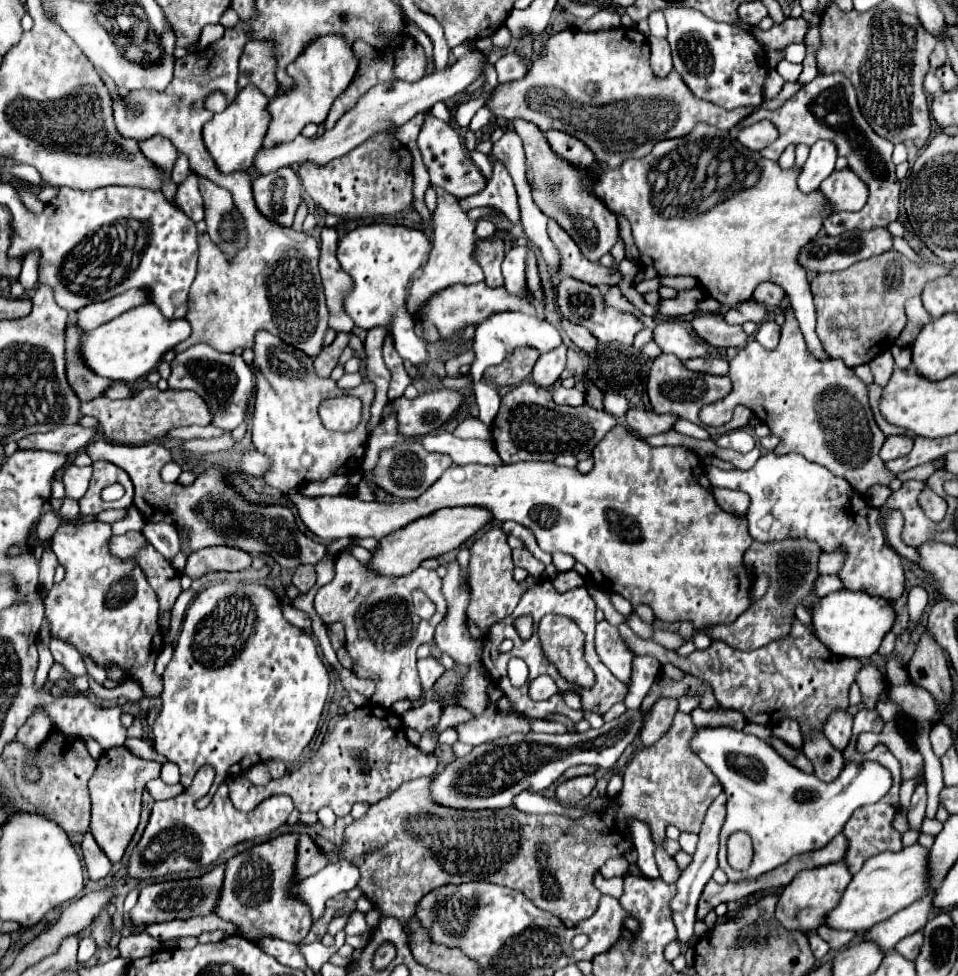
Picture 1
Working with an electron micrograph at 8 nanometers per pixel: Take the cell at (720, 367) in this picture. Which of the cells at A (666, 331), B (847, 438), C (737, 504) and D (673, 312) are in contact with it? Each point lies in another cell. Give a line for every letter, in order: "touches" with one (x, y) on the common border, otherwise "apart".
A: touches (695, 357)
B: touches (728, 367)
C: apart
D: apart

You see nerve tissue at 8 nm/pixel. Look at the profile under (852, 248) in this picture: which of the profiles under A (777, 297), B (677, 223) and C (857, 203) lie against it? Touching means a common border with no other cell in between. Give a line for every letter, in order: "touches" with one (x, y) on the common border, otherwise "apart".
A: apart
B: touches (799, 254)
C: apart

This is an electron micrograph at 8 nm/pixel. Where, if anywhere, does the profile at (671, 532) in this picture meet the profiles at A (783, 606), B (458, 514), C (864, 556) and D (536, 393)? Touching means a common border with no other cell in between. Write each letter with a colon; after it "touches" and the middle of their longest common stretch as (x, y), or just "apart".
A: touches (733, 622)
B: touches (437, 510)
C: touches (747, 529)
D: touches (528, 460)

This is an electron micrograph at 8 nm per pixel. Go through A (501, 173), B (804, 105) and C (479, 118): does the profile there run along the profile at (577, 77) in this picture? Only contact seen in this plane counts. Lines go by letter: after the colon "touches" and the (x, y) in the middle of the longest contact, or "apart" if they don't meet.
A: apart
B: touches (744, 118)
C: touches (490, 110)

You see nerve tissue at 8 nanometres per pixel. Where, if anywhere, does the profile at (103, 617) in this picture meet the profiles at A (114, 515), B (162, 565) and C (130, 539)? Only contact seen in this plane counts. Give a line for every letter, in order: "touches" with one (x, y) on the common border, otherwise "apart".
A: touches (103, 521)
B: touches (148, 583)
C: touches (113, 554)

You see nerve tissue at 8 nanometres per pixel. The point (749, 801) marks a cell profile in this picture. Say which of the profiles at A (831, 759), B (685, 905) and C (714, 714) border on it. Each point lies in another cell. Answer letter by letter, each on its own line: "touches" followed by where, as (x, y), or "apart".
A: touches (831, 780)
B: touches (721, 827)
C: touches (720, 726)

